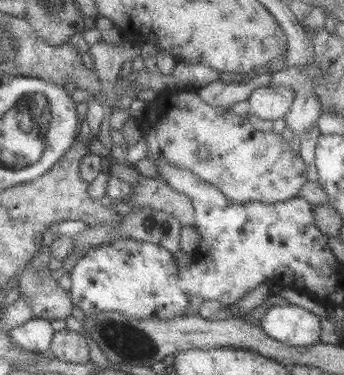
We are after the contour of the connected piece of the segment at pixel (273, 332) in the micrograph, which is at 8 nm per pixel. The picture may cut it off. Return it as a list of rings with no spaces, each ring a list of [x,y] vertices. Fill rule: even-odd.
[[[271,305],[260,319],[260,328],[272,340],[293,347],[320,343],[320,317],[297,305]]]

